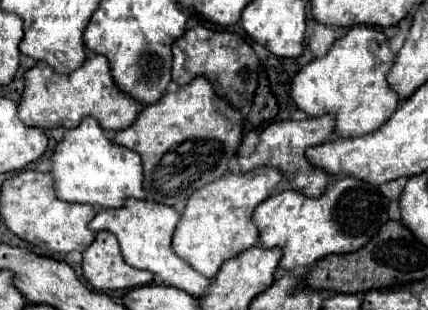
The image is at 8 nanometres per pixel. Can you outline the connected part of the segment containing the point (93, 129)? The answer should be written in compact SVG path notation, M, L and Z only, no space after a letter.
M85 117L75 129L69 129L51 157L57 197L71 203L89 203L101 207L123 207L129 197L147 199L143 189L143 161L135 151L115 145L109 133L95 117Z

